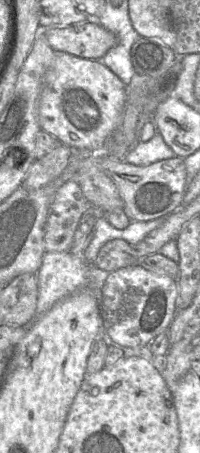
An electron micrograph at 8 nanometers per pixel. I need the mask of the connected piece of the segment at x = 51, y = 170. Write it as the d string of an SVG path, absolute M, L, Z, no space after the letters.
M61 143L41 158L36 158L29 168L22 186L26 189L39 189L56 177L67 167L72 148Z

